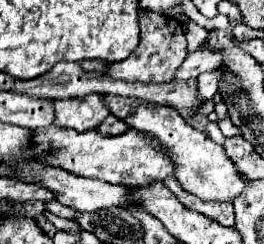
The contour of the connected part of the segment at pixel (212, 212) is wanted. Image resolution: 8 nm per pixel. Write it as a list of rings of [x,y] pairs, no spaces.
[[[169,176],[165,180],[165,186],[169,188],[171,194],[177,196],[177,200],[181,200],[185,206],[189,206],[191,210],[199,212],[199,214],[205,214],[207,218],[213,218],[215,222],[223,224],[223,226],[233,226],[235,220],[233,220],[233,204],[231,202],[207,202],[207,200],[201,200],[189,192],[185,192],[179,182],[175,180],[175,176]]]

